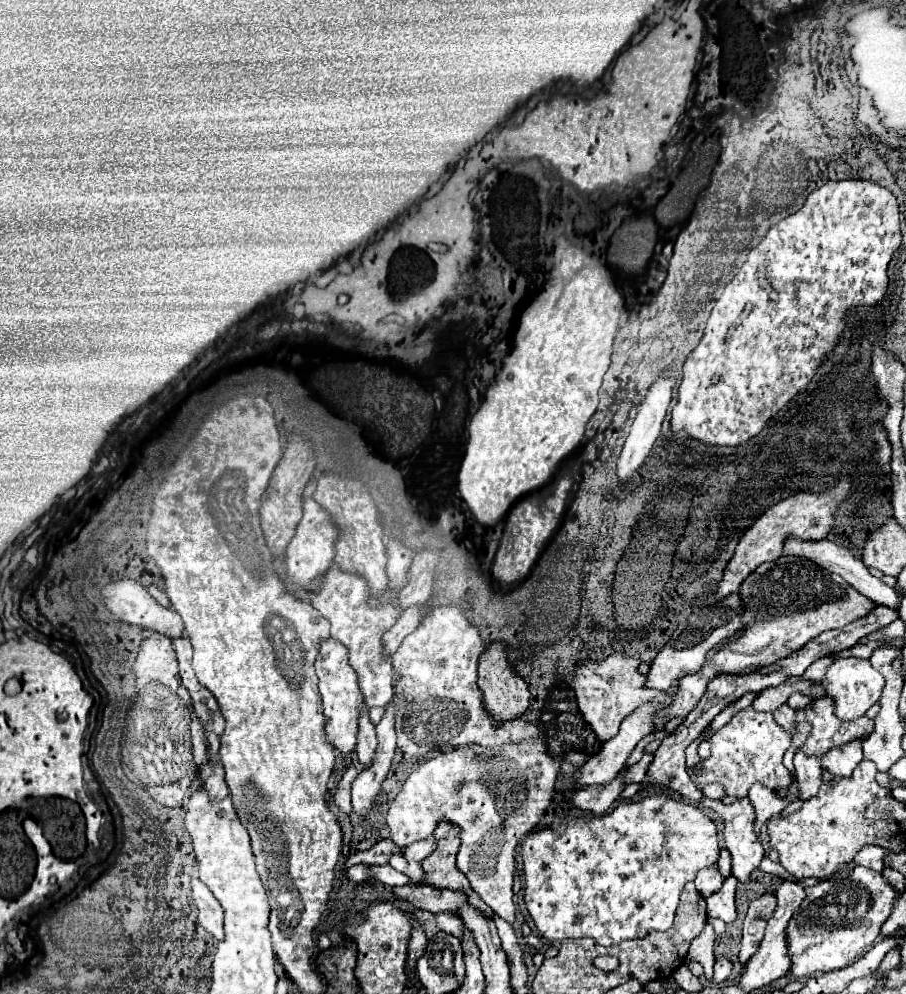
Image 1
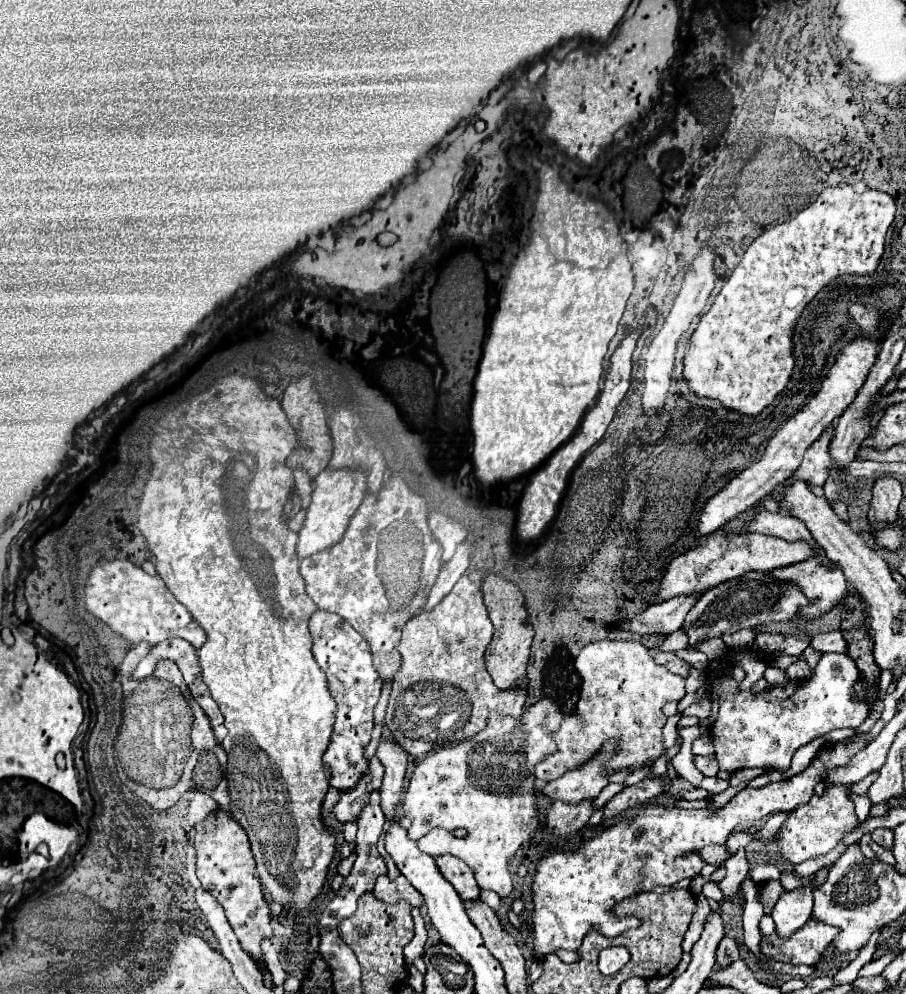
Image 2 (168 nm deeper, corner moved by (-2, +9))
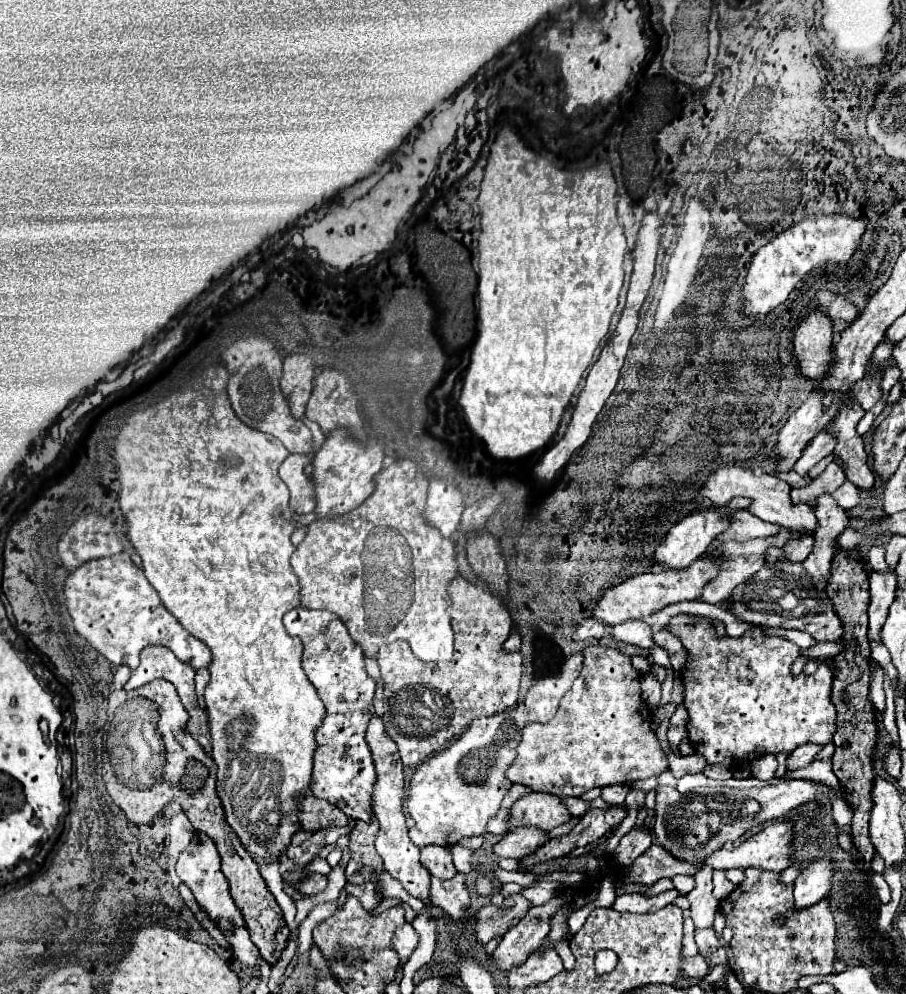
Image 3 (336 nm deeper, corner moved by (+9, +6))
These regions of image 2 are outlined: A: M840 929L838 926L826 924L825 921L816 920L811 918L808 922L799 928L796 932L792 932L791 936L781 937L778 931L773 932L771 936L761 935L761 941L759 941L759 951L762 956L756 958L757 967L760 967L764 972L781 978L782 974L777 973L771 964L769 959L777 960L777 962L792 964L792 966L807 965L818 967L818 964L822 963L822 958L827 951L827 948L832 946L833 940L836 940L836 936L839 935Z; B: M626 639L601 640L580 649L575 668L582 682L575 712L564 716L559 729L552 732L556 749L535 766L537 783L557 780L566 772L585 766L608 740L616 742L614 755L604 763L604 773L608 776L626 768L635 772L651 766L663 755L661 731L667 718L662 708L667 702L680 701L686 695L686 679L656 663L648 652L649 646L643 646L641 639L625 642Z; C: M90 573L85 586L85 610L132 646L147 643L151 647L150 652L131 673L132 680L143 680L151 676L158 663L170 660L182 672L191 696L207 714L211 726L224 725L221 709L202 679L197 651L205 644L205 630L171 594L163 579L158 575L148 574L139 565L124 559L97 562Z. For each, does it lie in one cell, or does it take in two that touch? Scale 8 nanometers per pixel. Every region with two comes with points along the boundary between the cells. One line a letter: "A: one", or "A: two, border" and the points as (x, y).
A: one
B: one
C: two, border (151, 647), (163, 639), (178, 637), (184, 639), (196, 651)

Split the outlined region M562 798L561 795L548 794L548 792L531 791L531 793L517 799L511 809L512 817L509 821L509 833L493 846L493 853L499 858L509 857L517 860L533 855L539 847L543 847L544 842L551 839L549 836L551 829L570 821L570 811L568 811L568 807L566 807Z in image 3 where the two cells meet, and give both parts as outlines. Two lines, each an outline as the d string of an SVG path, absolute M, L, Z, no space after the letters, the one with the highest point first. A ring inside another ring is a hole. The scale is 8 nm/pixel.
M531 791L523 795L512 806L509 832L524 826L534 826L549 832L570 821L570 811L562 798L561 795L543 791Z
M534 826L517 827L509 832L502 840L493 846L493 853L499 858L525 859L533 855L544 842L551 839L548 831L543 831Z

